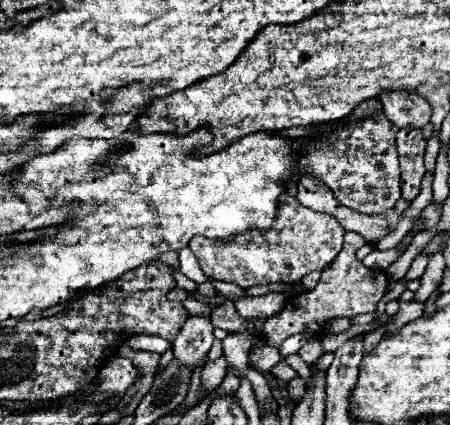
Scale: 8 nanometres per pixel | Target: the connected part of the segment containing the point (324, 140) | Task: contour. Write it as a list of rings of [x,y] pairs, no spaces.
[[[382,113],[368,119],[352,119],[344,127],[318,137],[308,137],[308,151],[300,169],[334,189],[334,197],[348,209],[378,215],[396,205],[400,193],[400,165],[396,147],[398,129]]]

